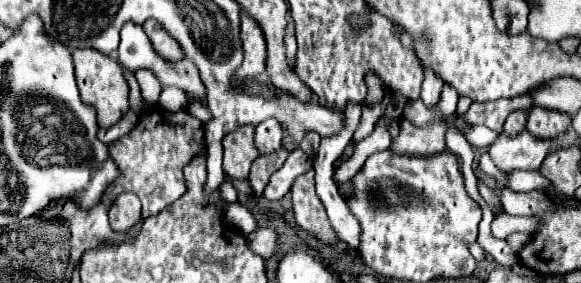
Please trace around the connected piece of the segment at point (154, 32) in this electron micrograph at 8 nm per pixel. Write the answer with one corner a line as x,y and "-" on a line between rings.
145,20
145,22
143,22
143,30
145,30
145,34
149,36
149,40
153,42
153,48
155,48
161,56
173,58
173,60
185,56
183,50
181,50
181,46
177,44
177,40
173,40
173,38
167,34
167,30
165,30
157,20

